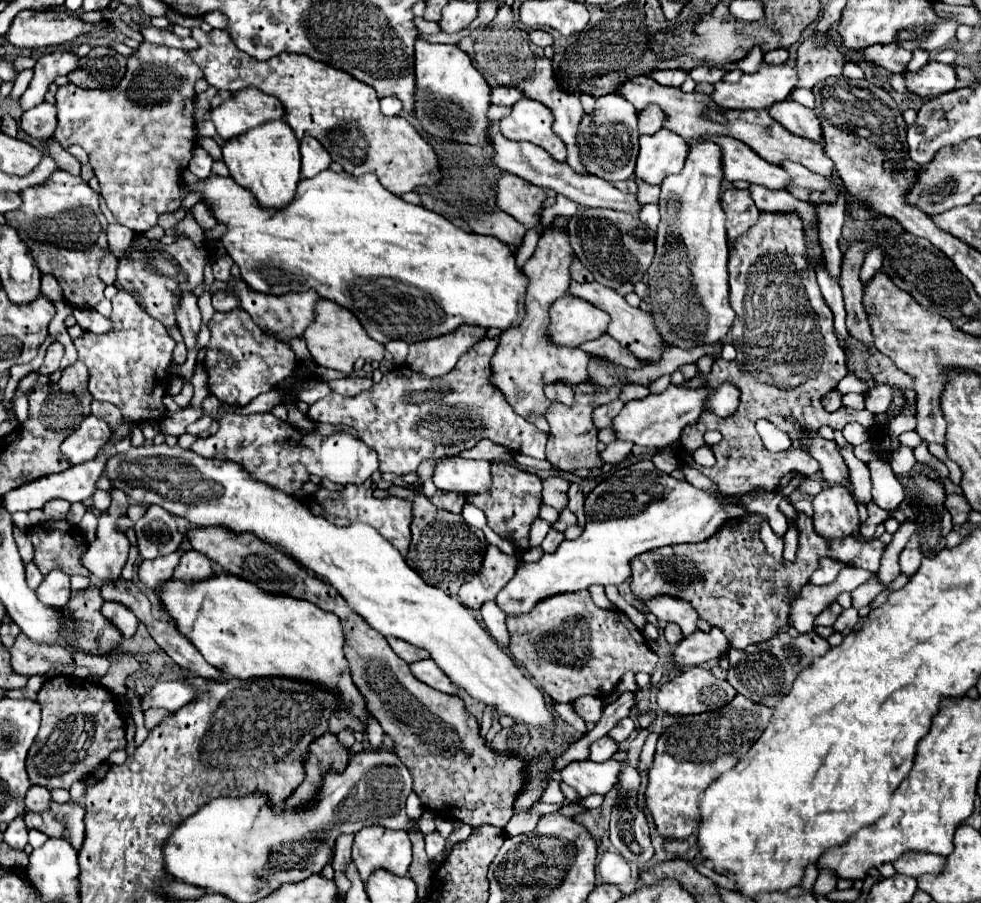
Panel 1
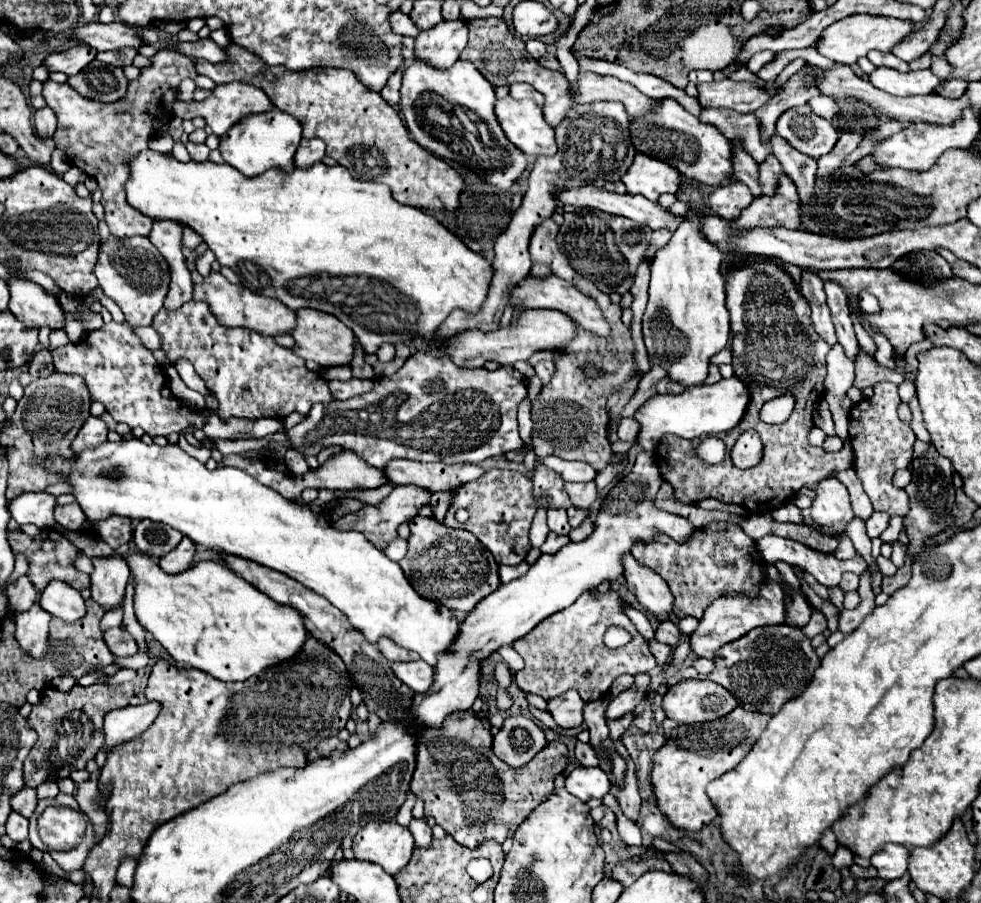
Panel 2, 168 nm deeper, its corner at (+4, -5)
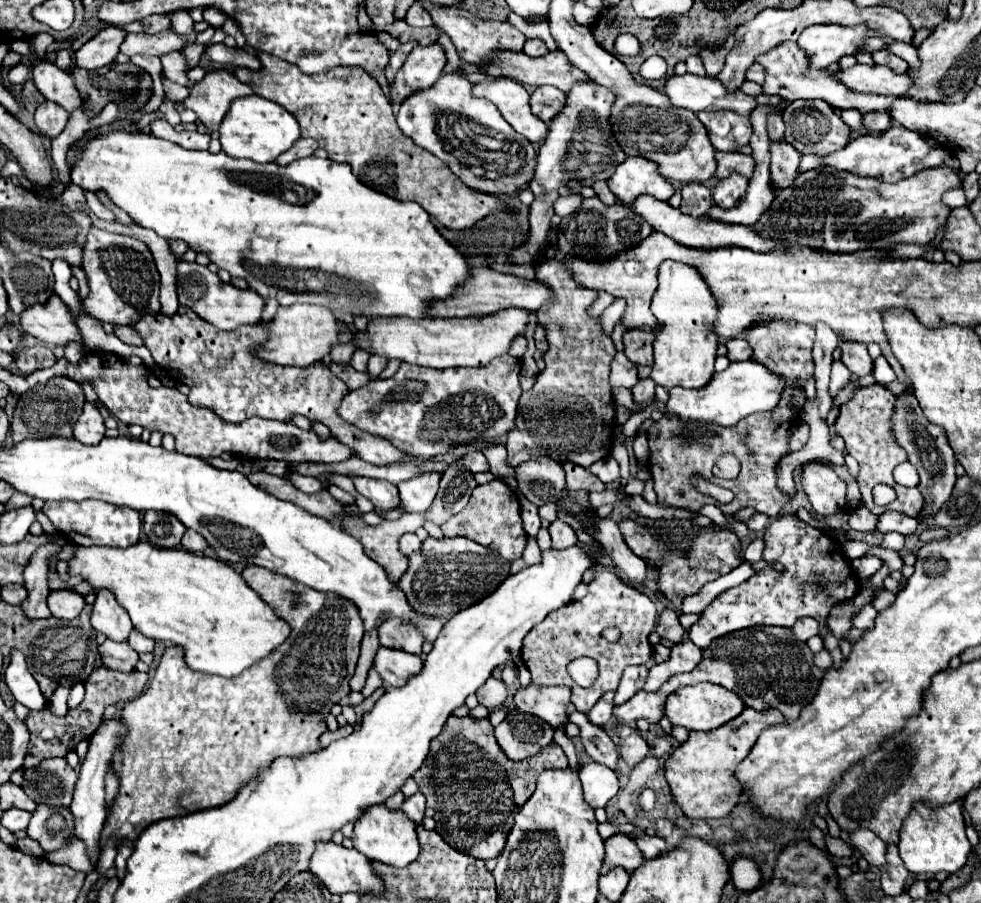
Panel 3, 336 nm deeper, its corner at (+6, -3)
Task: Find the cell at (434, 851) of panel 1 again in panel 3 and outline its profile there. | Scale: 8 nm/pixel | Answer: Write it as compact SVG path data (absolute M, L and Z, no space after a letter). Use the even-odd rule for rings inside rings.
M418 792L418 794L414 794L412 798L408 798L408 800L404 800L404 804L402 804L402 812L414 822L414 824L422 824L422 820L424 820L424 796Z

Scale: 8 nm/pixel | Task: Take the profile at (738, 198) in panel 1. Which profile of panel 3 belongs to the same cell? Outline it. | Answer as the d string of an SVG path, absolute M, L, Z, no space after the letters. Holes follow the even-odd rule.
M732 174L732 176L728 176L716 184L712 200L720 208L732 208L732 206L736 206L740 196L744 194L746 186L748 186L748 180L744 176Z

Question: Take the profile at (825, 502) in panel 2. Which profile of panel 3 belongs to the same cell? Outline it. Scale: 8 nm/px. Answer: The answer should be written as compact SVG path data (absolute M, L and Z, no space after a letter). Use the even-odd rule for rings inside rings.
M808 464L802 470L802 486L818 516L832 516L846 508L846 484L832 468Z

